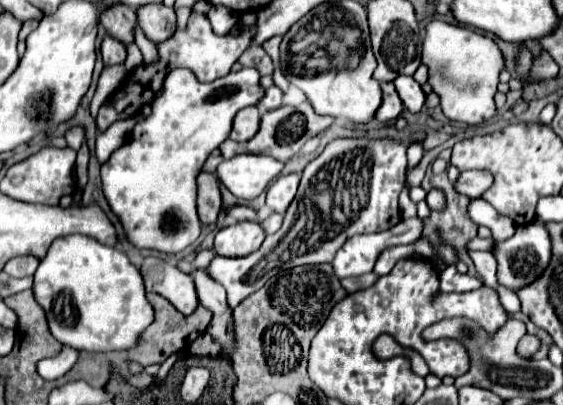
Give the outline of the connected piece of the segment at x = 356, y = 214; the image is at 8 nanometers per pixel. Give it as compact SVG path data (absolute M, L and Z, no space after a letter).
M417 131L403 141L367 135L331 141L325 151L303 169L297 195L285 213L281 229L267 235L263 245L251 255L215 257L207 267L211 277L227 289L227 305L235 309L237 303L259 291L279 271L297 265L331 263L337 249L347 241L343 233L379 233L395 227L401 221L397 197L405 183L405 151L411 143L419 143L425 137L425 131Z

